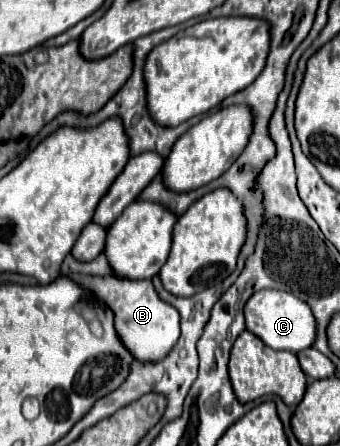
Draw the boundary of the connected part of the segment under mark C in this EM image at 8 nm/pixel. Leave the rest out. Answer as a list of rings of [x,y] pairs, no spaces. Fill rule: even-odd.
[[[260,290],[252,294],[252,298],[246,302],[244,314],[246,314],[246,328],[254,332],[272,350],[288,350],[298,354],[306,348],[312,348],[316,342],[316,318],[312,308],[290,292]]]

